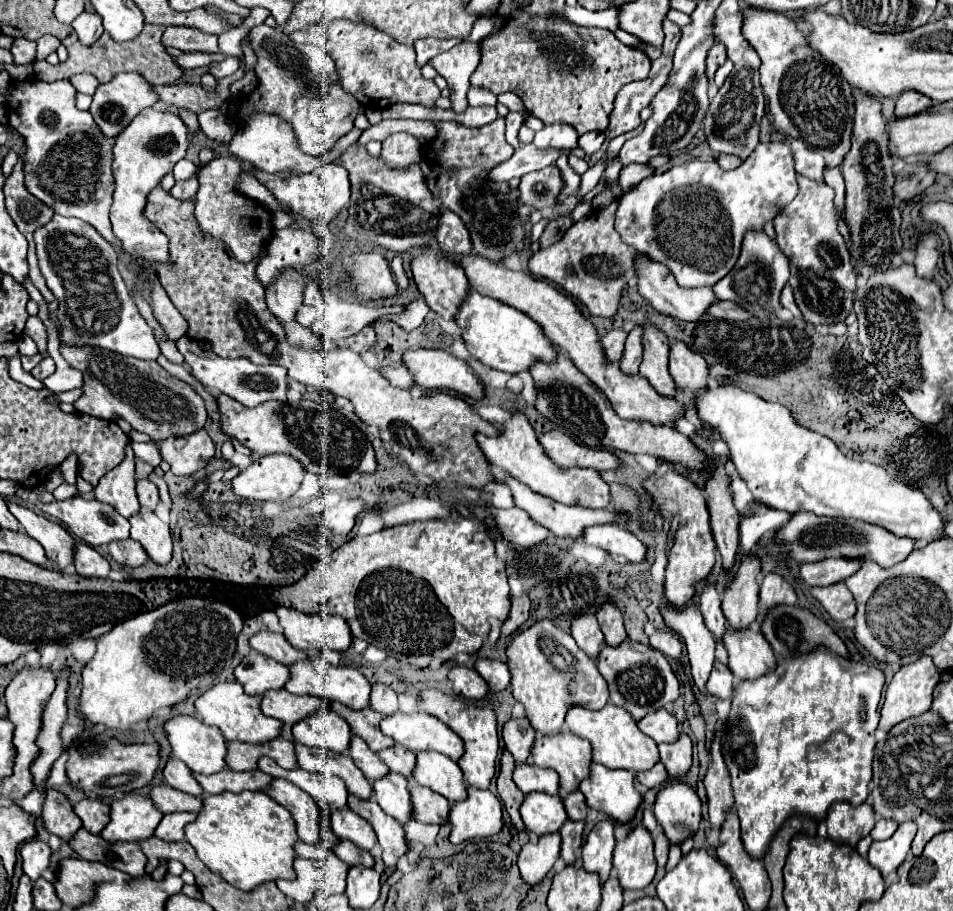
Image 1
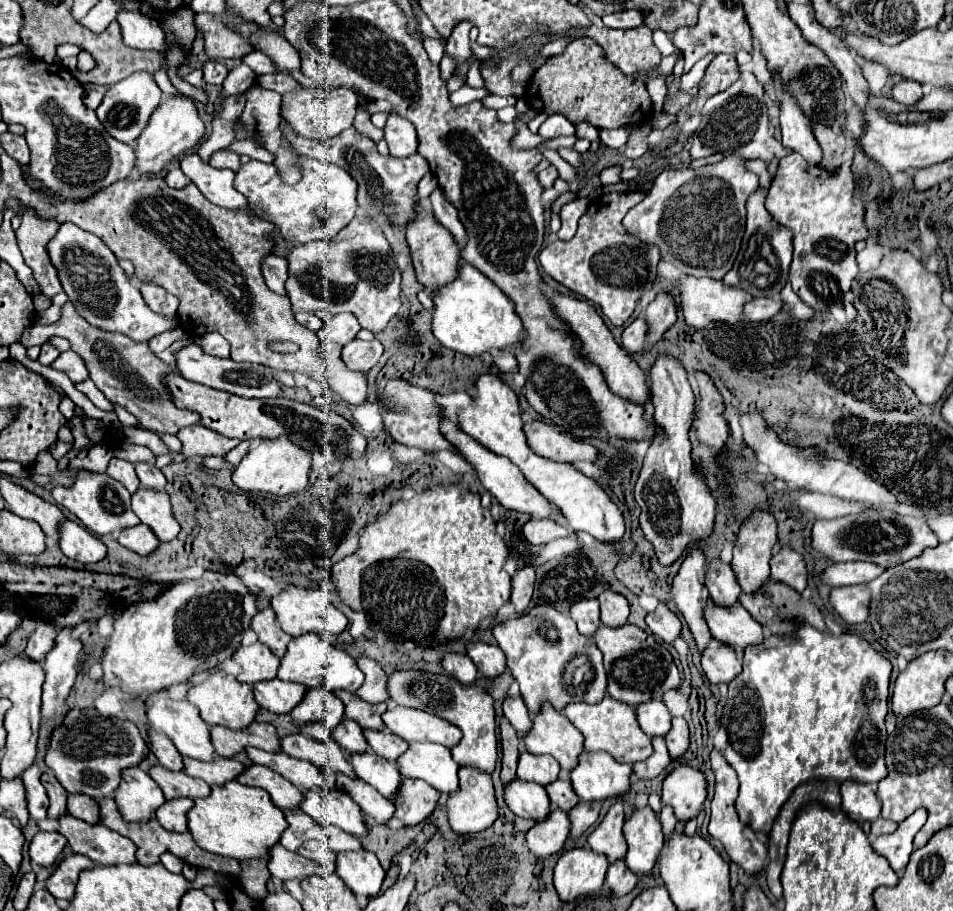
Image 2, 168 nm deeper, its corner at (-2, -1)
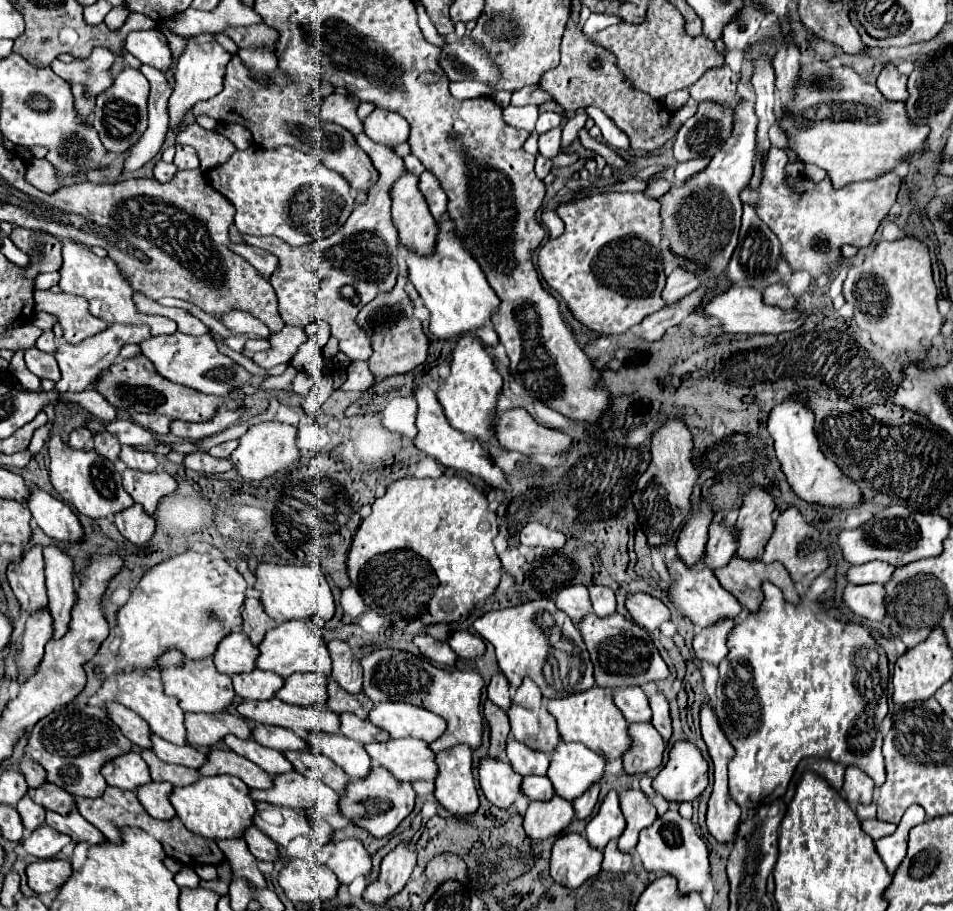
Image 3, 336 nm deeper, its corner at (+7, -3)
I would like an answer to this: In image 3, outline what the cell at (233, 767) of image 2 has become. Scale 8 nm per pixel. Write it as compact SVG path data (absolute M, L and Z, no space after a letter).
M151 735L151 741L153 741L153 753L163 759L165 763L171 763L171 765L183 765L183 767L189 767L189 769L195 769L199 771L205 763L207 763L207 755L193 749L191 745L185 745L185 747L177 747L157 735Z

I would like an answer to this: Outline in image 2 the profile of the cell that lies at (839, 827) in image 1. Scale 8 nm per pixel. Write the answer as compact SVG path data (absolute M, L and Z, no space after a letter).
M844 781L840 787L842 809L858 823L880 817L880 801L868 783Z

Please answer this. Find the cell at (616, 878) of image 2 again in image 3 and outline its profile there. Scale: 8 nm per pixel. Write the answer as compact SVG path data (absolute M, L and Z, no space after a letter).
M617 841L607 843L607 847L603 849L603 865L601 865L601 871L625 873L631 867L633 867L633 857L617 851Z

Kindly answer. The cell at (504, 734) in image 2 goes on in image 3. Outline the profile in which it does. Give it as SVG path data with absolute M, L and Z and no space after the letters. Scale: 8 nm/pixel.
M489 699L485 701L483 713L485 713L485 719L491 725L491 747L489 747L489 755L493 759L499 759L501 755L505 755L505 745L509 741L509 729L511 727L509 727L507 713L501 711L497 705L489 703Z

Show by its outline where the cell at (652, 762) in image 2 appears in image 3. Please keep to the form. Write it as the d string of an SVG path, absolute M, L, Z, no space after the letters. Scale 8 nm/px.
M631 723L629 735L633 747L623 755L623 767L627 775L645 775L661 765L665 743L651 723Z

